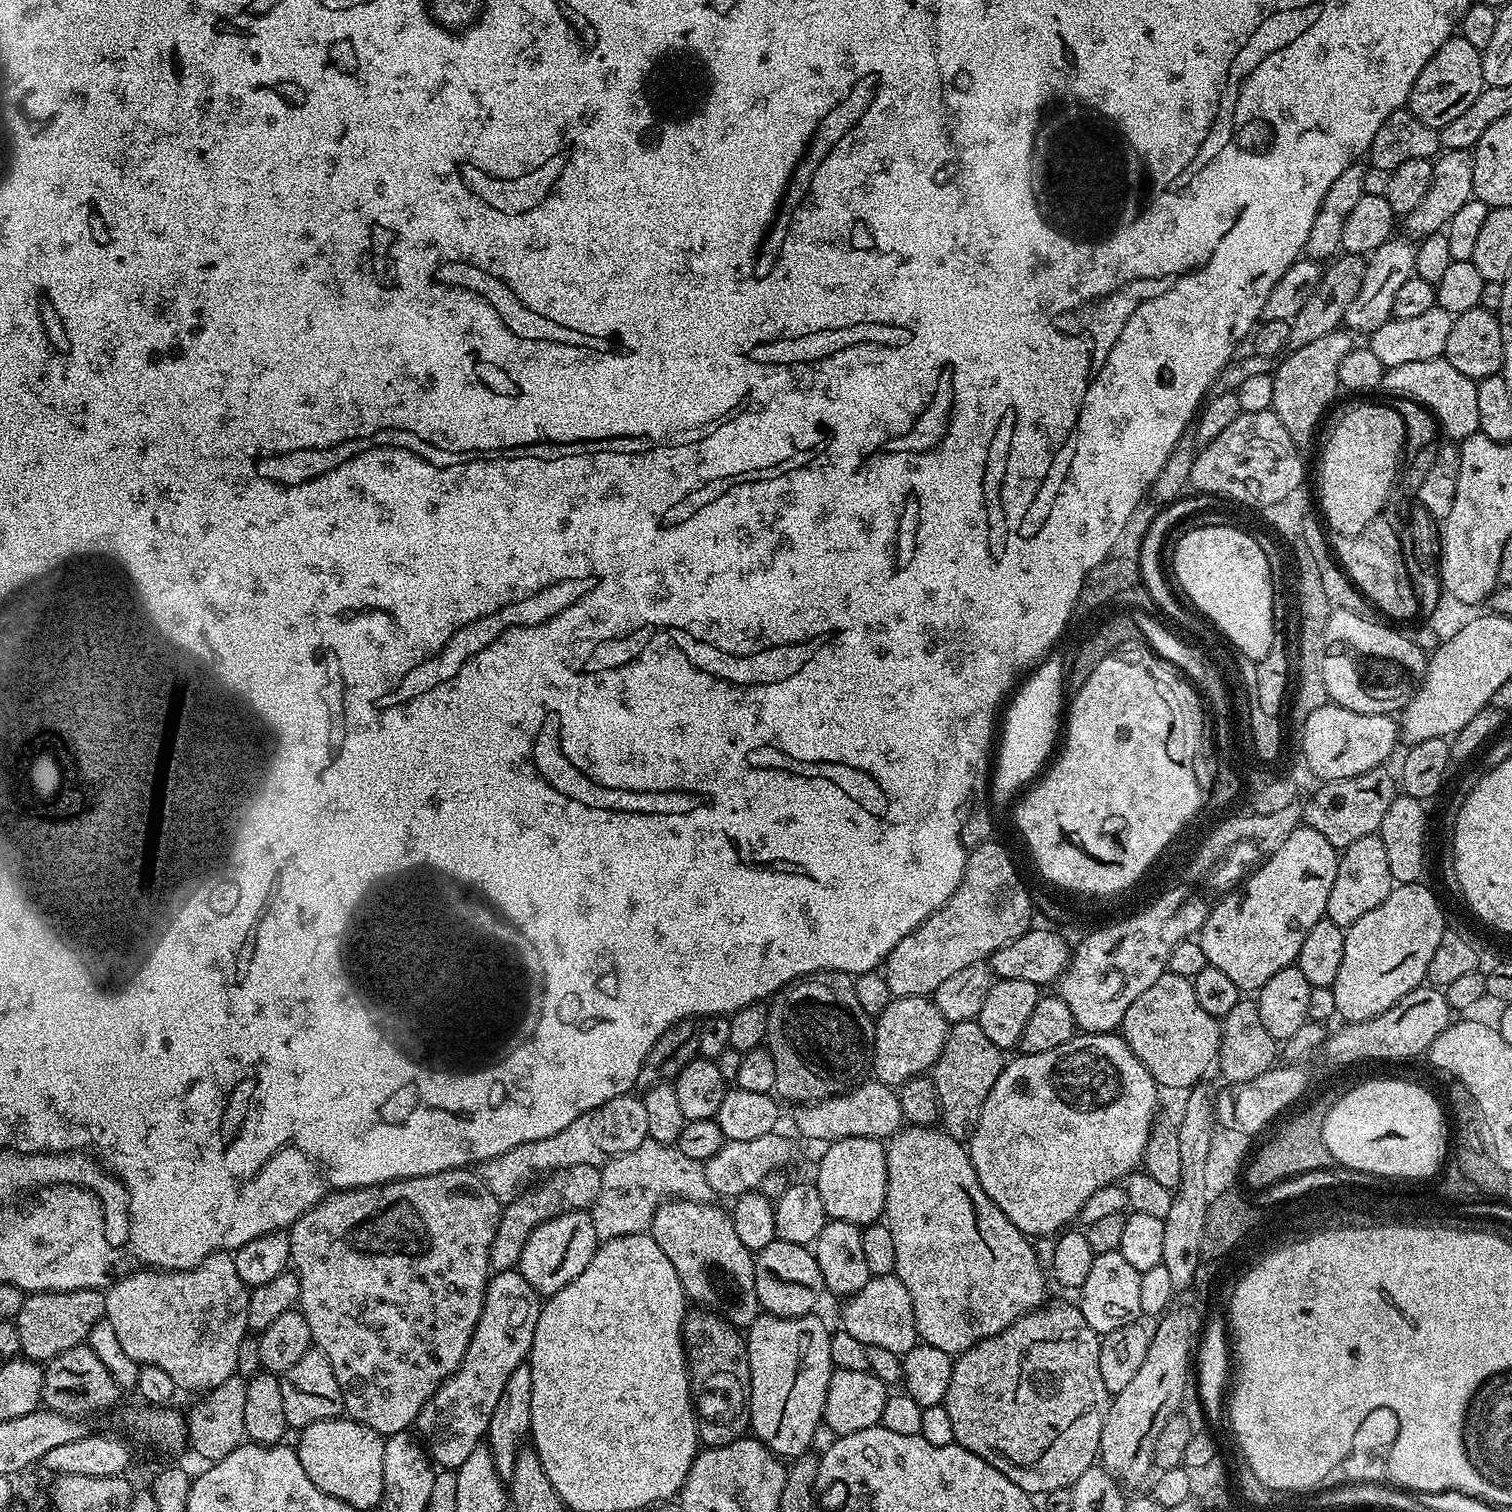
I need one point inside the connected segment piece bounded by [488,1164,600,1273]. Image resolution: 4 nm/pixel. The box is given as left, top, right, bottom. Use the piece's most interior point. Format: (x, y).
(572, 1188)

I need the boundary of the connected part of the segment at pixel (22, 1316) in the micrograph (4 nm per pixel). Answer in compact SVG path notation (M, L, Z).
M87 1288L25 1295L22 1310L18 1310L14 1323L18 1326L18 1338L22 1338L21 1353L27 1359L47 1362L58 1358L62 1350L70 1350L85 1343L90 1330L103 1319L105 1319L104 1292L99 1288Z

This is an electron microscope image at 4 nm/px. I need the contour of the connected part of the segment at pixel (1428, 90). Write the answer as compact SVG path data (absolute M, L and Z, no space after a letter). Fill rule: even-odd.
M1454 34L1446 41L1422 66L1422 74L1414 82L1414 86L1408 95L1407 109L1414 113L1426 126L1441 130L1448 123L1454 121L1458 115L1465 113L1474 100L1486 87L1482 78L1481 49L1470 46L1466 38Z

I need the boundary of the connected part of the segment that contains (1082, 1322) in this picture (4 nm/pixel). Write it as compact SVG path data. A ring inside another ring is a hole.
M1045 1303L1034 1312L1028 1312L1025 1316L1020 1316L1006 1330L994 1334L985 1340L979 1340L970 1350L960 1353L955 1357L950 1374L950 1390L946 1390L946 1398L943 1406L946 1414L950 1414L950 1422L954 1425L954 1441L962 1445L966 1450L978 1454L986 1462L993 1464L1002 1474L1007 1474L1010 1468L1022 1470L1026 1466L1038 1466L1036 1462L1042 1464L1042 1458L1054 1448L1058 1438L1074 1428L1086 1414L1084 1412L1094 1412L1098 1408L1098 1400L1102 1394L1109 1394L1106 1390L1106 1382L1102 1382L1102 1370L1098 1368L1098 1354L1100 1353L1101 1337L1092 1329L1090 1322L1081 1314L1079 1307L1072 1304L1051 1304Z

